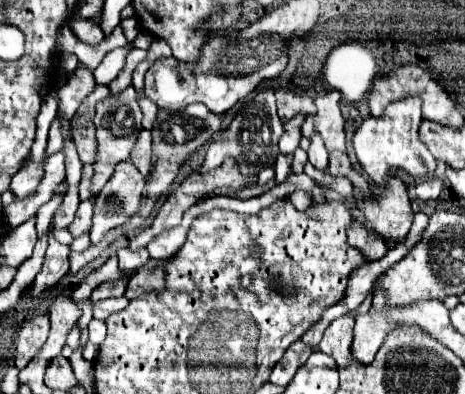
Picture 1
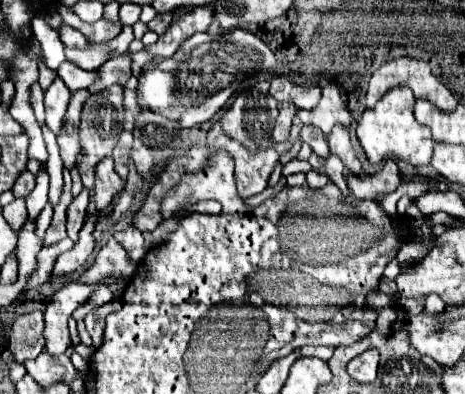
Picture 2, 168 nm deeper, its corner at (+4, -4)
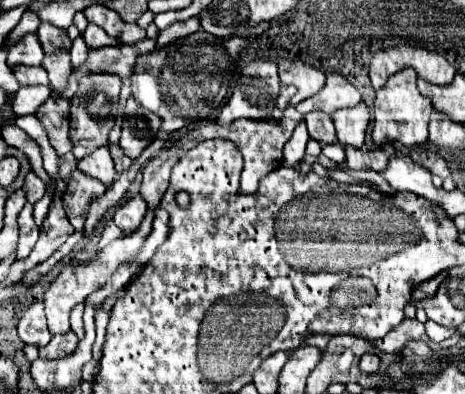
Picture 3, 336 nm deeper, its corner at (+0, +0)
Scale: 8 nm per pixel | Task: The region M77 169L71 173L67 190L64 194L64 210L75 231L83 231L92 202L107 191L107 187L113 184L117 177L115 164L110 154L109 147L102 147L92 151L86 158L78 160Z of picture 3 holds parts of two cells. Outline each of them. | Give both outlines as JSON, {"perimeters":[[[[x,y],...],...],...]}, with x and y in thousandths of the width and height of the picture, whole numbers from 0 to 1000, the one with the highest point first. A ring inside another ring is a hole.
{"perimeters":[[[[234,373],[202,381],[185,401],[168,406],[166,429],[200,454],[215,457],[228,475],[239,472],[252,449]]],[[[172,431],[153,439],[138,492],[138,533],[161,586],[178,586],[198,513],[219,497],[230,475]]]]}

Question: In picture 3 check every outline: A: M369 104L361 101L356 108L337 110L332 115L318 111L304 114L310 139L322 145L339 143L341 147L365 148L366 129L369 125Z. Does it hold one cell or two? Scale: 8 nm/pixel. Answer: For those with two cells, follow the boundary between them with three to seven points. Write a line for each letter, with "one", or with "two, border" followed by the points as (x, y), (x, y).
A: two, border (331, 115), (334, 129), (336, 142)

